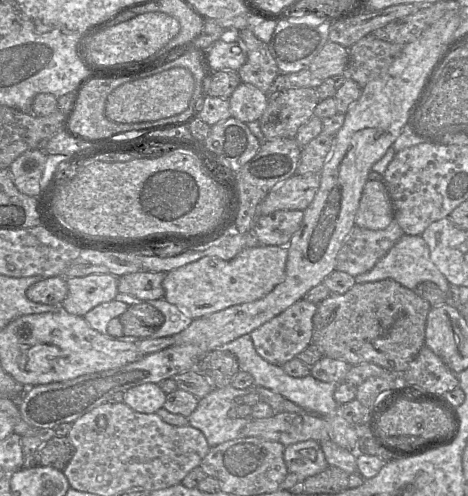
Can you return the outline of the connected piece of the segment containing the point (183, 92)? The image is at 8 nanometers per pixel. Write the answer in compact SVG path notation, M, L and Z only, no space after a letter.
M173 68L152 76L135 79L115 88L107 97L105 116L115 123L153 122L183 113L192 98L194 78L185 68Z

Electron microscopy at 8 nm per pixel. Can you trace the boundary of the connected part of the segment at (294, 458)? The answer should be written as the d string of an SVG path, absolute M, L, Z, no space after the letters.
M306 440L286 446L284 460L288 472L299 474L302 478L316 475L328 467L324 452L315 440Z

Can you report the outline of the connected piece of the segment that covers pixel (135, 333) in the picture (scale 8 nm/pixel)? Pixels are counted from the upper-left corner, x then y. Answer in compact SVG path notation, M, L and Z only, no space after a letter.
M148 303L133 304L119 317L109 321L107 330L110 336L124 335L139 339L149 338L164 322L164 316Z

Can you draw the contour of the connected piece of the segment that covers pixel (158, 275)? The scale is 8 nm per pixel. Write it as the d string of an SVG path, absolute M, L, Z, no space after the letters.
M138 271L118 278L118 292L143 301L164 298L163 280L167 272Z

